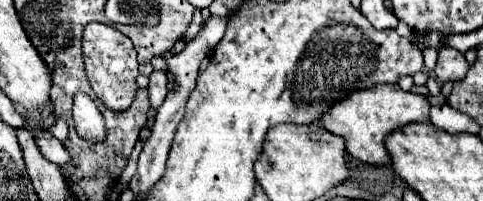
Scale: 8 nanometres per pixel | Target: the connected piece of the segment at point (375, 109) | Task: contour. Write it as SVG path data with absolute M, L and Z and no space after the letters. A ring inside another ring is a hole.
M377 84L369 90L357 90L345 100L337 102L331 112L325 112L321 122L329 132L343 134L347 152L367 164L383 166L391 164L389 150L385 148L385 138L395 132L397 128L403 128L413 122L431 122L429 118L429 100L423 94L413 94L413 92L403 92L399 84Z

